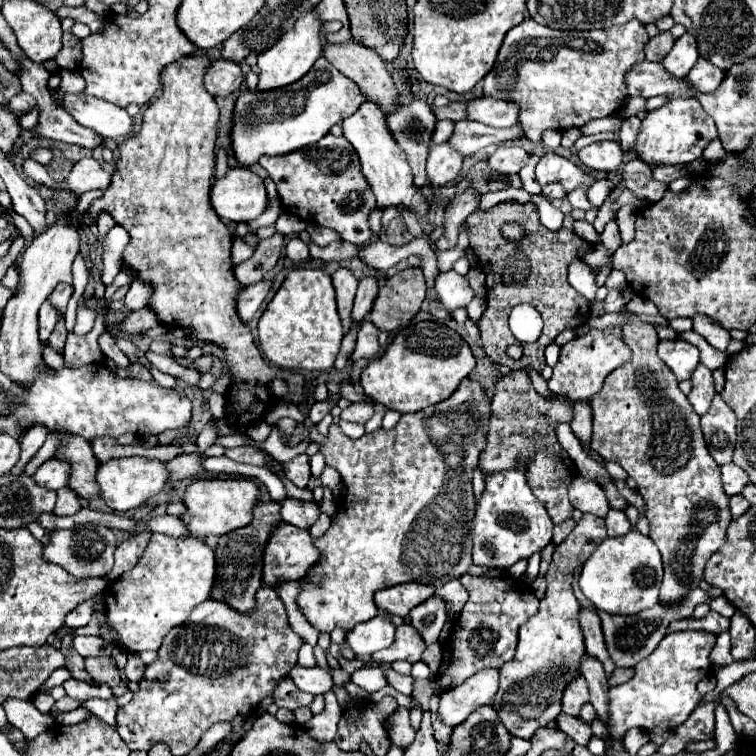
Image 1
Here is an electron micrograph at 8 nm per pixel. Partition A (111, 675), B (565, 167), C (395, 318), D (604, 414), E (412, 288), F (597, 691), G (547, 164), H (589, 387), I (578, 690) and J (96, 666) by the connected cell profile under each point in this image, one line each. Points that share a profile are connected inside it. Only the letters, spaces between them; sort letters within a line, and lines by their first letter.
A J
B G
C E
D
F
H
I

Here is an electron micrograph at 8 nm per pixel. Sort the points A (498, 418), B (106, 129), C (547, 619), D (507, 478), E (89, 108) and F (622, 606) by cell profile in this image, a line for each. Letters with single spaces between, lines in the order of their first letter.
A
B E
C
D
F

